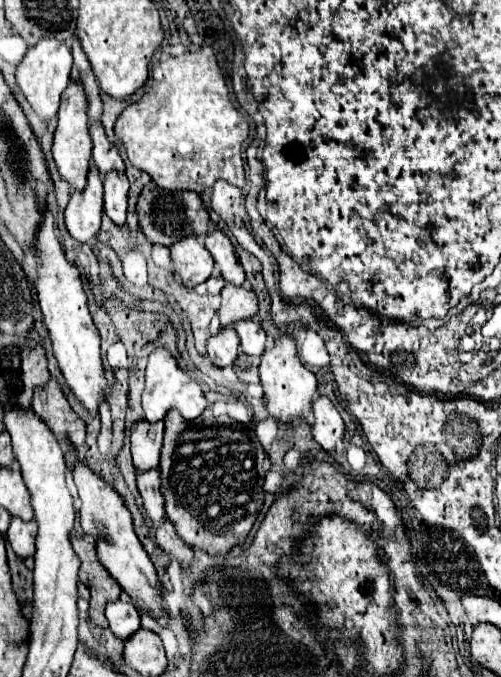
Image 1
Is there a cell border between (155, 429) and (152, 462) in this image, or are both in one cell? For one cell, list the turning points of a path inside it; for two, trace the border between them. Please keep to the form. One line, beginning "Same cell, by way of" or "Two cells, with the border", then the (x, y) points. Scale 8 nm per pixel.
Same cell, by way of (158, 438), (153, 449)

